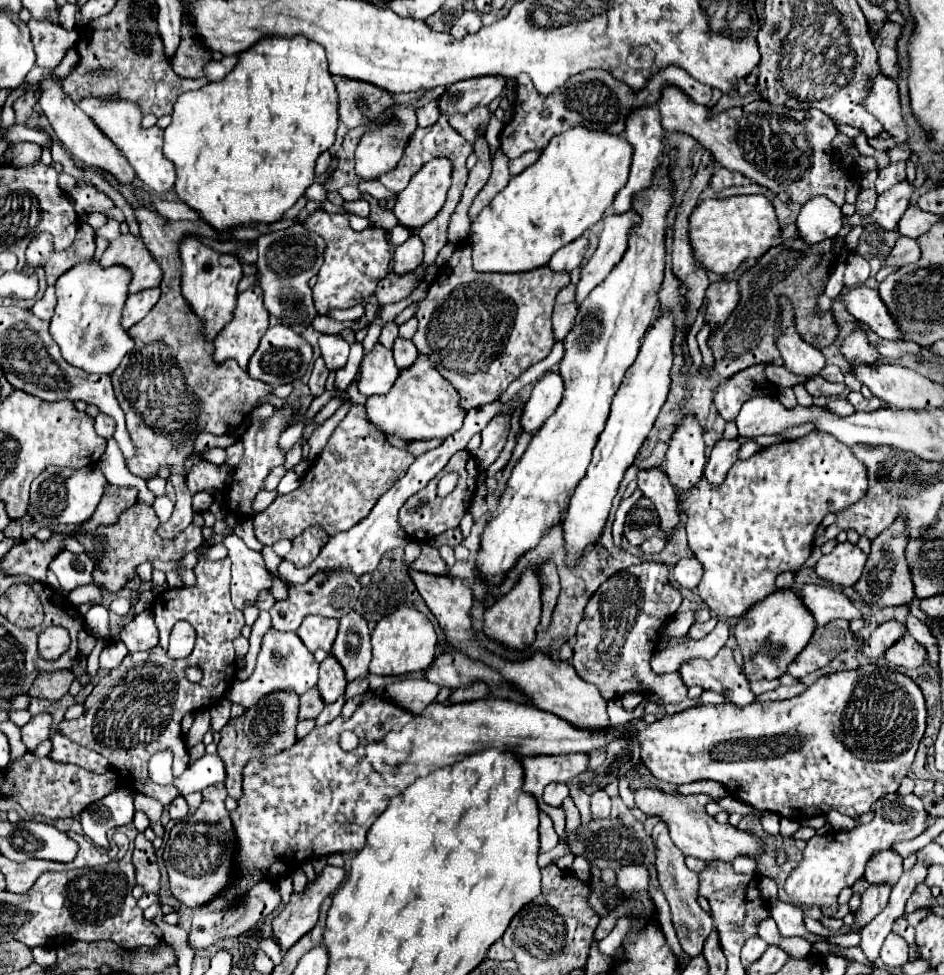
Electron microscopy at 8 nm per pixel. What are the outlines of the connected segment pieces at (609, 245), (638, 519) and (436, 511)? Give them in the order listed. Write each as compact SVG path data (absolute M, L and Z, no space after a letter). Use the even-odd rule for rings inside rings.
M628 210L622 214L606 214L602 218L604 228L598 240L598 248L590 262L582 268L582 278L576 286L576 298L582 302L592 288L596 288L608 274L610 270L622 260L628 244L628 234L634 224L638 224L638 212Z
M642 496L636 506L628 512L626 526L624 526L624 536L632 546L640 546L646 538L658 534L660 530L660 520L654 504Z
M466 450L456 452L450 458L450 462L446 464L446 468L438 476L434 476L426 484L426 488L422 488L418 494L414 494L410 500L406 500L406 504L400 508L400 524L406 530L406 534L416 542L428 542L430 538L434 538L434 536L438 536L438 534L442 534L442 532L446 532L450 528L456 528L460 524L464 512L468 510L470 502L472 502L472 496L474 496L476 484L478 484L478 476L480 476L480 472L478 472L476 460ZM448 472L456 472L458 474L458 484L446 498L438 498L436 484Z

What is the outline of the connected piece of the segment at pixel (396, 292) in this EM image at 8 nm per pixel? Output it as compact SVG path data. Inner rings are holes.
M388 272L388 274L380 280L374 296L376 296L376 300L378 300L380 306L394 304L394 302L404 300L404 298L416 288L416 284L418 284L418 282L414 282L414 274L396 276L394 272Z

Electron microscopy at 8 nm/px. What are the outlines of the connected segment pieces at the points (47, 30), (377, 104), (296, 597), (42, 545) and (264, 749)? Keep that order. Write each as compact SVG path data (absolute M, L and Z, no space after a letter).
M30 20L28 28L30 28L34 52L36 52L36 64L40 68L48 68L48 70L54 70L60 64L60 60L64 58L66 50L72 48L78 40L76 30L68 32L62 26L50 24L46 20L44 22Z
M340 78L338 90L338 116L348 128L370 124L378 120L380 114L394 104L390 94L378 86L364 84L358 80Z
M320 572L320 574L312 576L306 584L290 586L288 588L288 600L276 602L272 606L272 610L270 610L272 628L274 630L284 630L284 632L296 630L308 614L320 614L320 616L328 616L328 618L342 618L354 608L360 590L362 590L362 586L358 584L358 578L350 576L348 572L340 572L340 574Z
M54 534L50 542L38 542L36 538L14 546L4 558L2 568L8 574L30 574L38 582L46 582L46 566L60 552L60 542L64 534Z
M276 692L260 700L256 706L246 710L240 718L230 720L222 730L222 740L218 744L218 756L226 764L226 788L228 796L238 800L242 796L242 770L250 760L260 760L264 756L274 756L286 748L292 748L296 742L294 730L296 730L296 718L298 718L298 696L290 692Z

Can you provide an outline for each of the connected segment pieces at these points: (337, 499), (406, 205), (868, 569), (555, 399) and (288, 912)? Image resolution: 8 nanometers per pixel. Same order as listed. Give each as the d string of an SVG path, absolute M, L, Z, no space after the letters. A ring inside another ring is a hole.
M352 404L320 458L302 478L302 486L290 494L278 496L262 514L252 518L254 534L262 544L272 546L282 538L294 540L312 526L320 526L328 536L346 532L358 524L362 516L370 514L378 498L406 474L412 462L414 456L410 452L390 446L384 432L378 432L378 428L366 420L364 406Z
M434 158L432 162L422 166L412 176L410 184L396 198L396 206L392 212L398 218L398 224L412 230L412 232L418 232L418 228L428 224L446 202L446 192L450 188L450 174L452 174L452 162L448 158Z
M896 520L888 530L882 532L872 542L872 552L864 566L862 578L854 584L854 590L860 594L860 600L870 604L872 608L886 608L886 606L906 606L914 598L914 586L910 580L910 570L904 556L906 548L906 530L902 520Z
M552 372L542 376L534 384L534 390L526 400L526 408L522 410L522 420L520 420L522 432L536 432L544 424L544 420L550 418L558 408L562 392L564 392L564 382L560 374Z
M326 866L326 868L320 872L320 876L316 876L314 882L308 882L308 886L306 886L306 890L302 892L302 896L300 896L300 894L292 894L292 896L290 896L290 902L284 906L284 910L272 920L272 934L274 934L274 940L276 940L276 944L278 944L278 948L280 948L282 952L286 952L288 948L292 948L306 932L310 932L310 930L316 926L318 914L320 914L320 904L324 902L324 898L326 898L328 894L332 894L332 892L340 886L340 882L344 880L344 876L346 876L344 868Z

